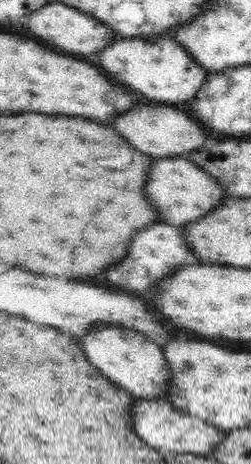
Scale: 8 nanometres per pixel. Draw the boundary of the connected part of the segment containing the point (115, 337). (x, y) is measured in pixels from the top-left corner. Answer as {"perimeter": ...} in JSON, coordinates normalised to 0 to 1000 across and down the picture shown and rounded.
{"perimeter":[[[386,692],[355,713],[291,724],[307,728],[311,752],[355,776],[355,784],[434,821],[506,841],[530,856],[657,860],[673,797],[645,765],[645,748],[594,735],[574,718],[462,696]]]}

